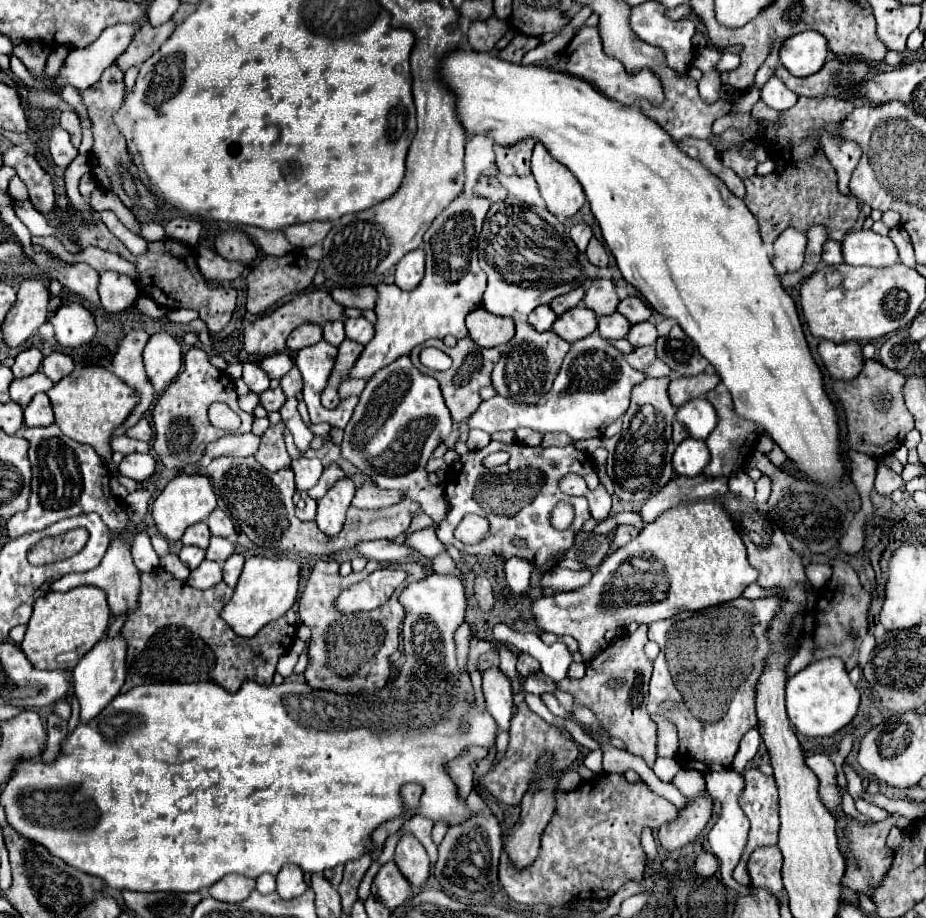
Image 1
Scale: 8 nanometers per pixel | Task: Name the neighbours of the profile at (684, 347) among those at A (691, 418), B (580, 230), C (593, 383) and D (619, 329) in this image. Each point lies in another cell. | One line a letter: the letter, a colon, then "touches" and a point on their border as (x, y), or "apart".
A: apart
B: apart
C: apart
D: apart

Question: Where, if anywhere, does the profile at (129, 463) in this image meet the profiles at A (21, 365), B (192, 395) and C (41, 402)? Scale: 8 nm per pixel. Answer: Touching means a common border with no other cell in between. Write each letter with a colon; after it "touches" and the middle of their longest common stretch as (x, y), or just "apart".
A: apart
B: touches (154, 455)
C: apart

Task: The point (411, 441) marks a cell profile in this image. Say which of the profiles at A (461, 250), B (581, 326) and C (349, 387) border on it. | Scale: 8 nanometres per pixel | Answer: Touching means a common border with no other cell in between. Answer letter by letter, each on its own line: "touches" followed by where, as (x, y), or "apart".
A: touches (386, 366)
B: apart
C: touches (362, 389)

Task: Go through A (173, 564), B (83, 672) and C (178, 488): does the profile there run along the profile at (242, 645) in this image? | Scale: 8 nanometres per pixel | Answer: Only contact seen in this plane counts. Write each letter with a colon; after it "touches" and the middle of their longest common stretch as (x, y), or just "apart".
A: touches (172, 573)
B: touches (125, 659)
C: apart

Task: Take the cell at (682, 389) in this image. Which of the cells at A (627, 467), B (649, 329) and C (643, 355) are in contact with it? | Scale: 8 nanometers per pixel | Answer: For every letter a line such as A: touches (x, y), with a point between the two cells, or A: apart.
A: touches (668, 394)
B: apart
C: apart

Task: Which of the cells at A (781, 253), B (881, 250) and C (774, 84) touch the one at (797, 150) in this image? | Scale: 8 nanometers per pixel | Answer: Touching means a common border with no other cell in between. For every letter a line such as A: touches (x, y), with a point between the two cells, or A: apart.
A: touches (787, 228)
B: touches (846, 234)
C: touches (792, 105)

